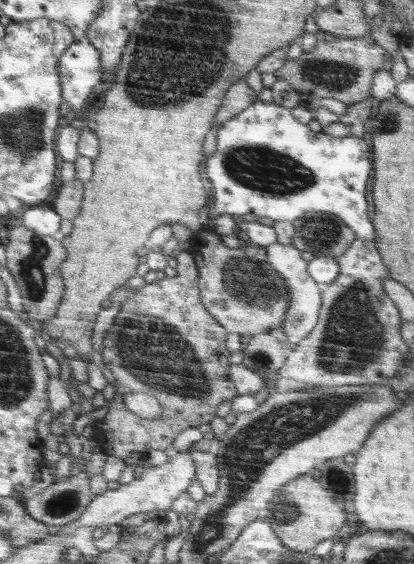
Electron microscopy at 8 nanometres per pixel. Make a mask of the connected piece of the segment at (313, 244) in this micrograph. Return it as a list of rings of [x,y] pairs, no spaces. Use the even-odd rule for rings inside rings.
[[[311,211],[302,218],[303,220],[293,222],[293,246],[297,246],[301,252],[311,254],[313,259],[339,258],[357,238],[337,216],[319,216],[318,212]]]

